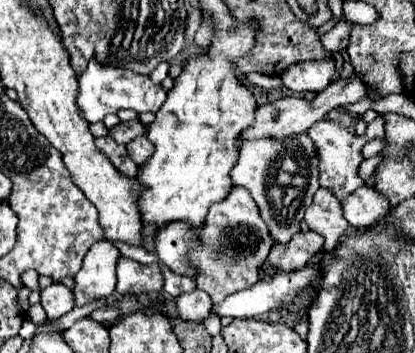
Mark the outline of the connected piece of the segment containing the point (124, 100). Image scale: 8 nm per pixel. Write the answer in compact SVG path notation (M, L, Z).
M97 58L89 60L87 70L79 76L79 96L77 104L87 122L99 122L107 114L117 114L119 110L135 110L137 114L141 112L157 112L161 104L165 102L165 90L159 84L153 84L149 76L135 74L127 68L113 68L113 66L103 66L97 62Z

